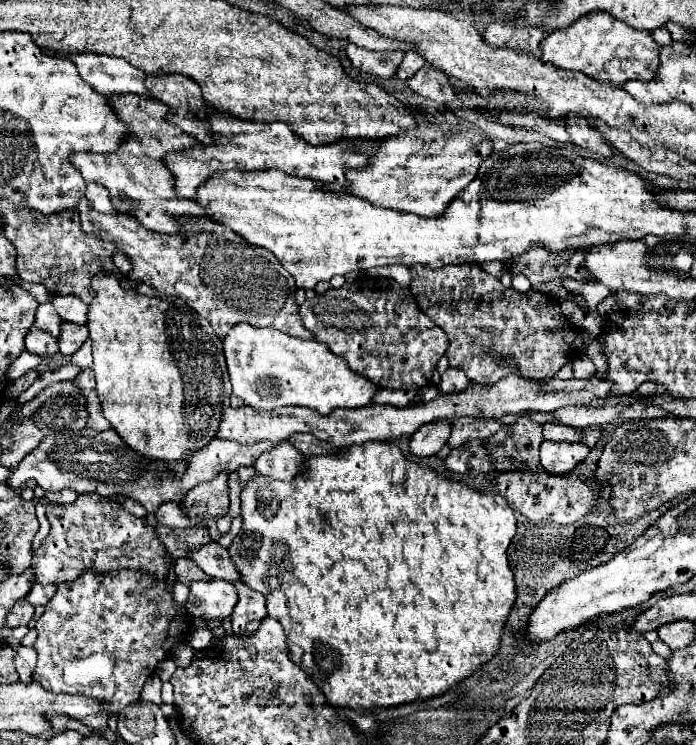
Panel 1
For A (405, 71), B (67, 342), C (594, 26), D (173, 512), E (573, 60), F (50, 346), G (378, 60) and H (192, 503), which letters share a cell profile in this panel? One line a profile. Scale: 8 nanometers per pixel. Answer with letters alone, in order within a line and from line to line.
A
B
C E
D
F
G
H

